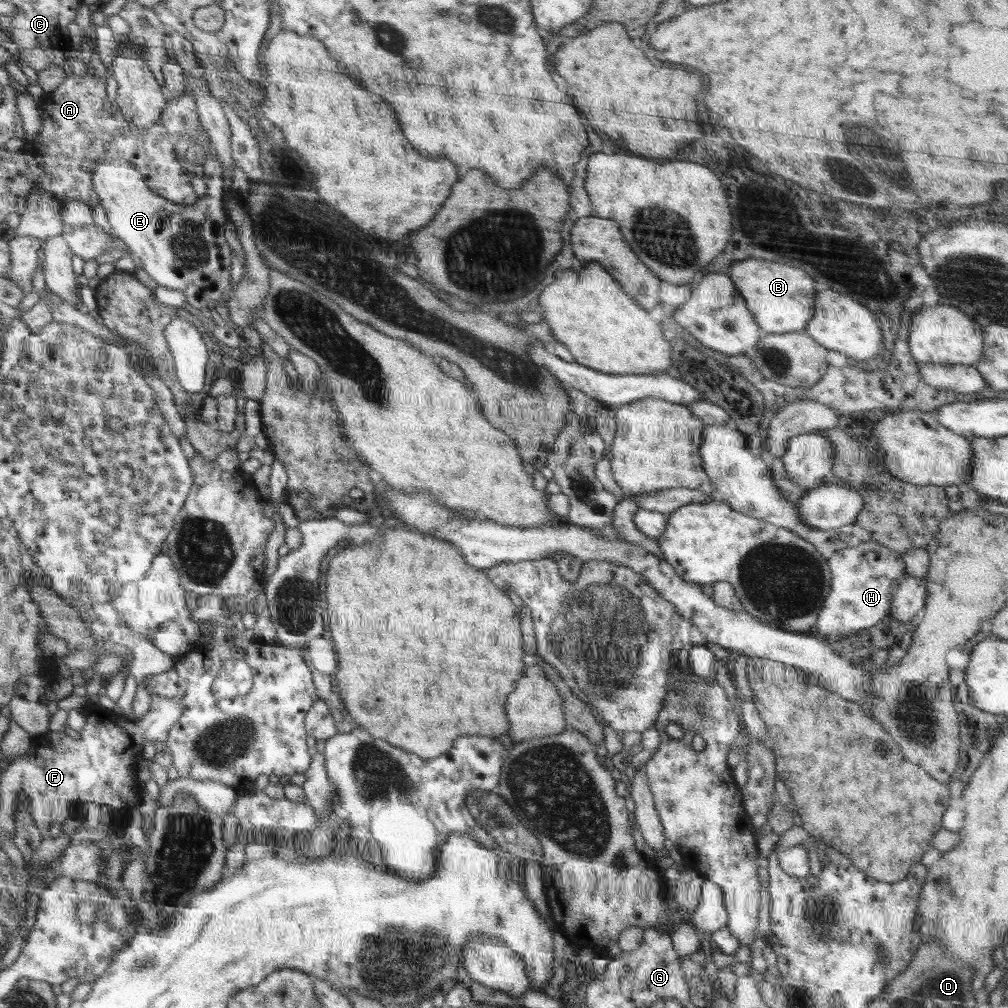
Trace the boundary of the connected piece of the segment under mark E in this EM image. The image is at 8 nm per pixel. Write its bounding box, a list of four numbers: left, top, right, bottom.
[92,143,243,350]

